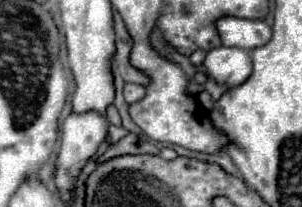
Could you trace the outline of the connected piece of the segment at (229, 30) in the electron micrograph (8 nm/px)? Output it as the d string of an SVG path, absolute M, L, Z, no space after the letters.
M222 16L214 22L224 46L238 46L254 50L266 44L272 36L272 28L264 20L248 20L236 16Z

